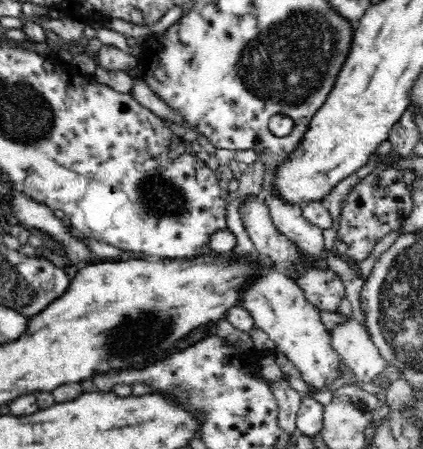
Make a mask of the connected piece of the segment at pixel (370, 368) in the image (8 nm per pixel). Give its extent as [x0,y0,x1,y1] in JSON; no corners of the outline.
[332,316,389,383]

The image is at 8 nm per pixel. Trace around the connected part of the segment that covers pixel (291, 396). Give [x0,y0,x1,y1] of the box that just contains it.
[271,381,304,432]

